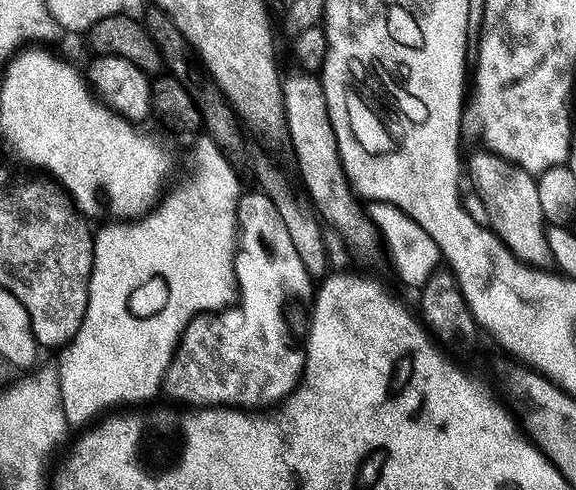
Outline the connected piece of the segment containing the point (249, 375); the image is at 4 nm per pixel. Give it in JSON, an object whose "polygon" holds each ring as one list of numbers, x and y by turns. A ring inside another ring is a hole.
{"polygon":[[246,191,240,200,234,271,241,285,241,296,243,293,251,301,239,304,238,314,203,313,192,318,186,328,190,337,196,335,196,341,212,341,212,359,224,363,224,397,204,397,202,405,229,407,234,411,269,410,285,402,298,388,306,368,306,351,290,330,286,308,311,292,312,279,304,271,296,247,292,247,280,211,276,211,272,199,261,191]]}

